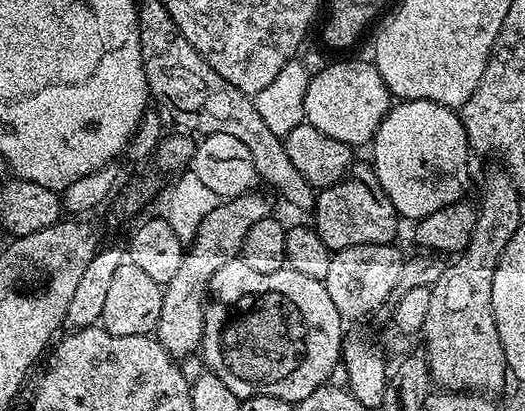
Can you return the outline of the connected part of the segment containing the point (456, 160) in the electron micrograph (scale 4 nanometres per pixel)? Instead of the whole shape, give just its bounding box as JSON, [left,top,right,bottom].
[372,100,472,223]

